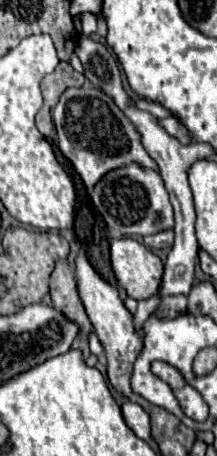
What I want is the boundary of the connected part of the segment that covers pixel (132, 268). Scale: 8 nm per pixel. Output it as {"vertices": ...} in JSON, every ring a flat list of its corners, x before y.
{"vertices":[[132,237,114,239,110,245,112,269,128,297,140,301,152,297,160,289,162,261]]}

